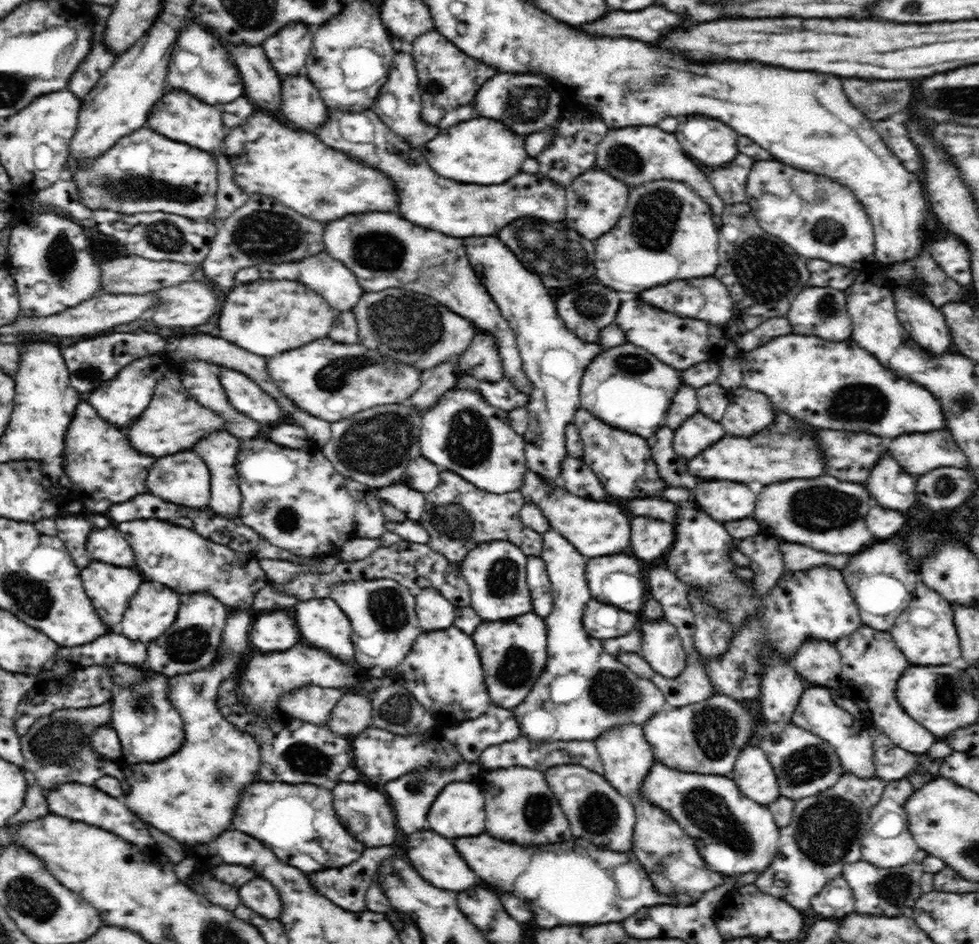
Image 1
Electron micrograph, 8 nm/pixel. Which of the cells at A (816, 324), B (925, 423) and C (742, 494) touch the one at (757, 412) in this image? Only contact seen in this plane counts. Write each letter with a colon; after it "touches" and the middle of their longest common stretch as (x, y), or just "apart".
A: apart
B: touches (764, 394)
C: apart

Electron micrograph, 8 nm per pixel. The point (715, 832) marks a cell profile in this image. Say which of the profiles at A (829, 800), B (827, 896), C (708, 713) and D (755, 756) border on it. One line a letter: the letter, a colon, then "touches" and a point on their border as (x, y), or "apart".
A: touches (776, 850)
B: apart
C: touches (689, 772)
D: touches (746, 796)

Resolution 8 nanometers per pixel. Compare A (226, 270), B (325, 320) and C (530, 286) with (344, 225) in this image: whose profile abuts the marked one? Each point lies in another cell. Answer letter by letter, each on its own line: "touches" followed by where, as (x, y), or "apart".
A: touches (323, 238)
B: apart
C: touches (501, 315)

